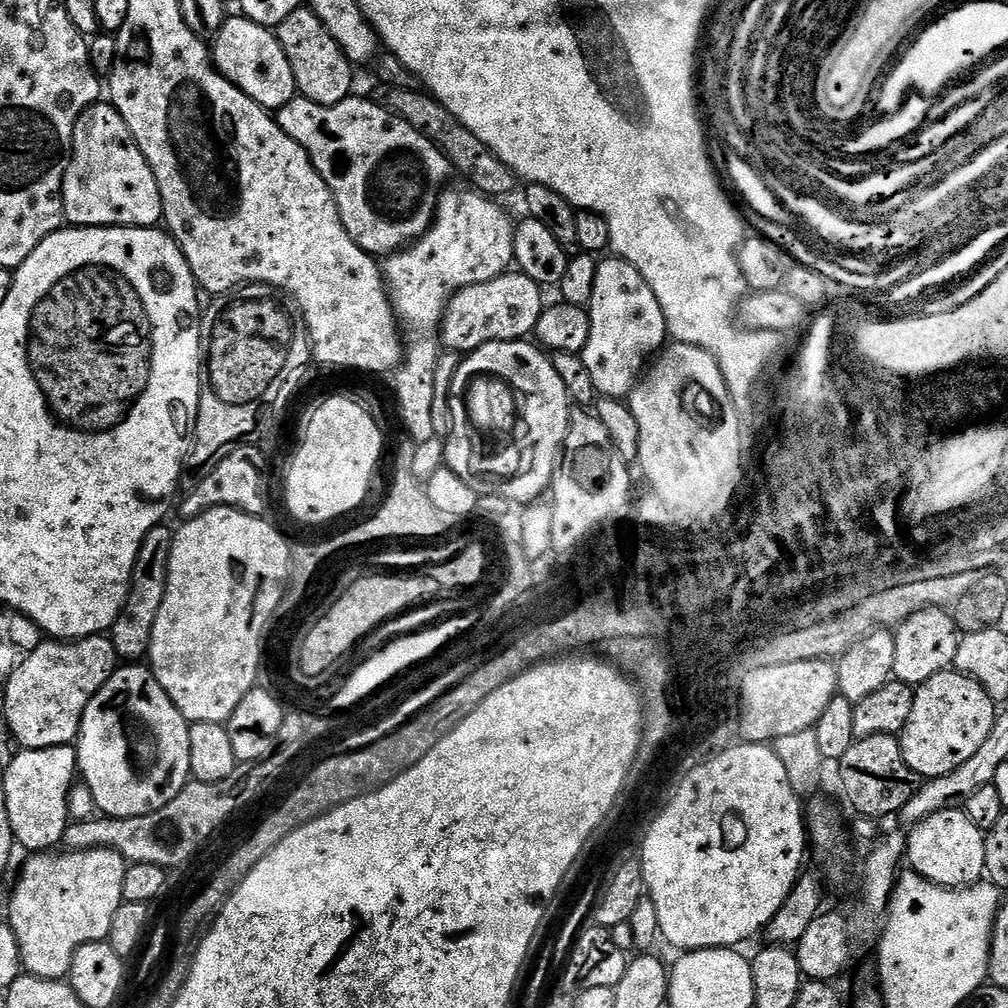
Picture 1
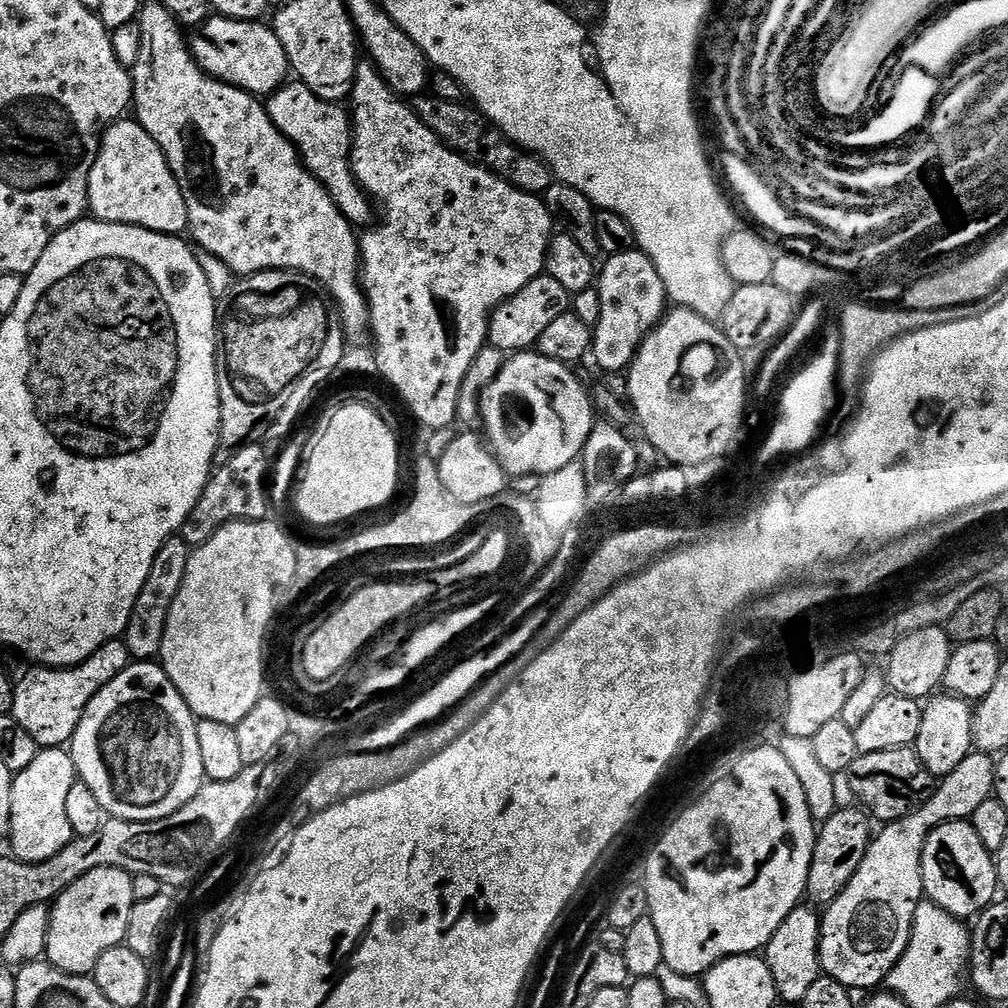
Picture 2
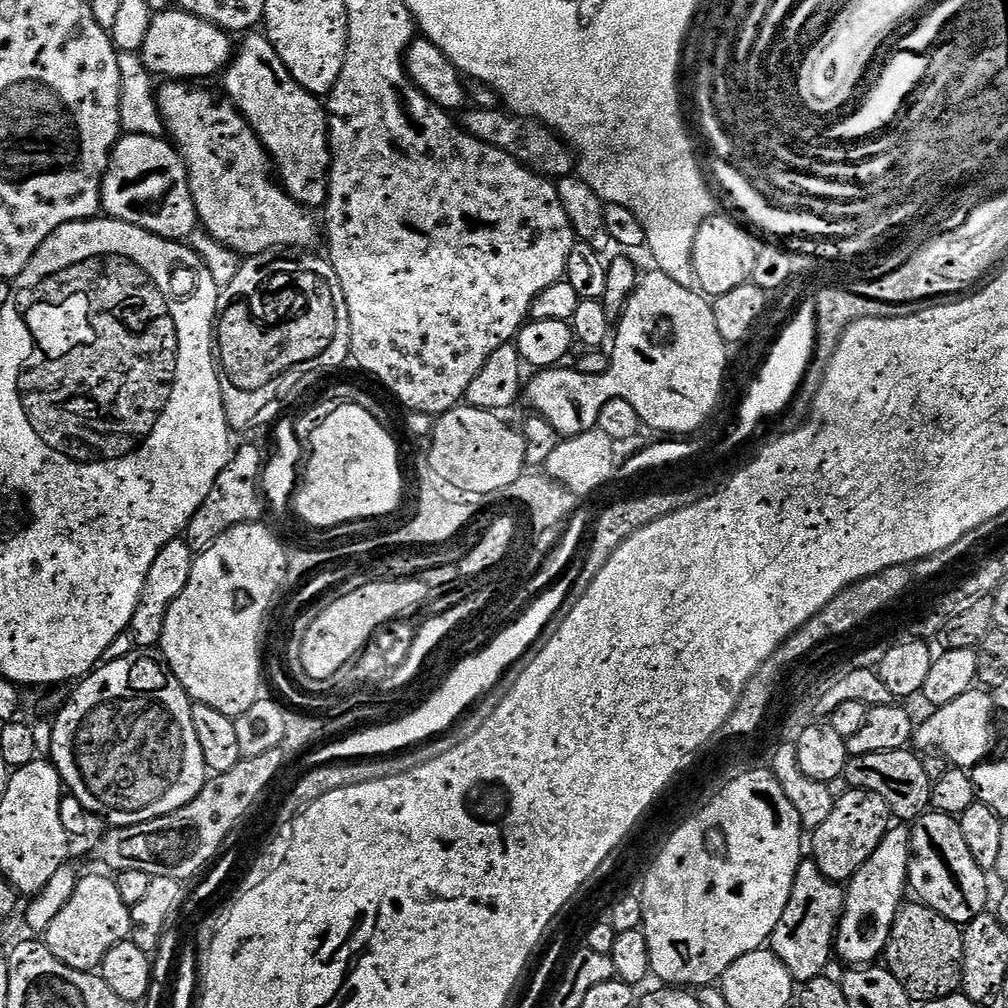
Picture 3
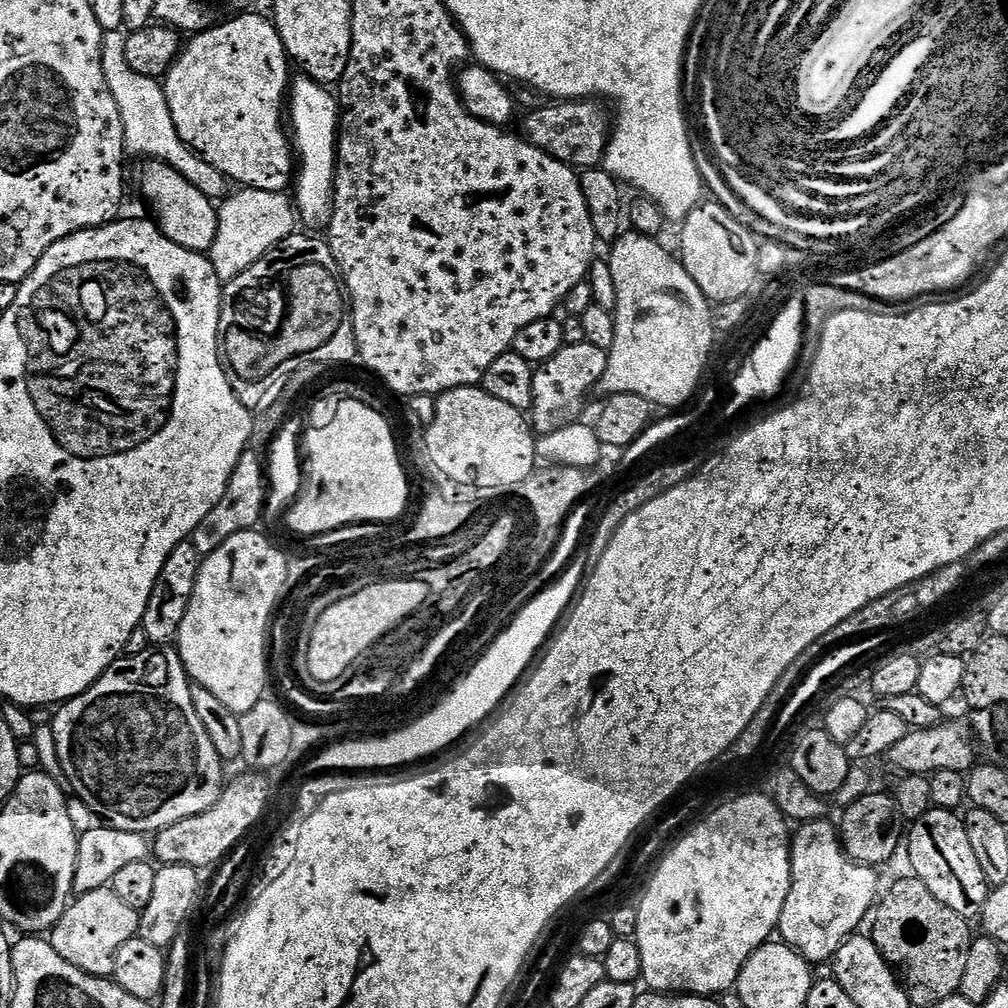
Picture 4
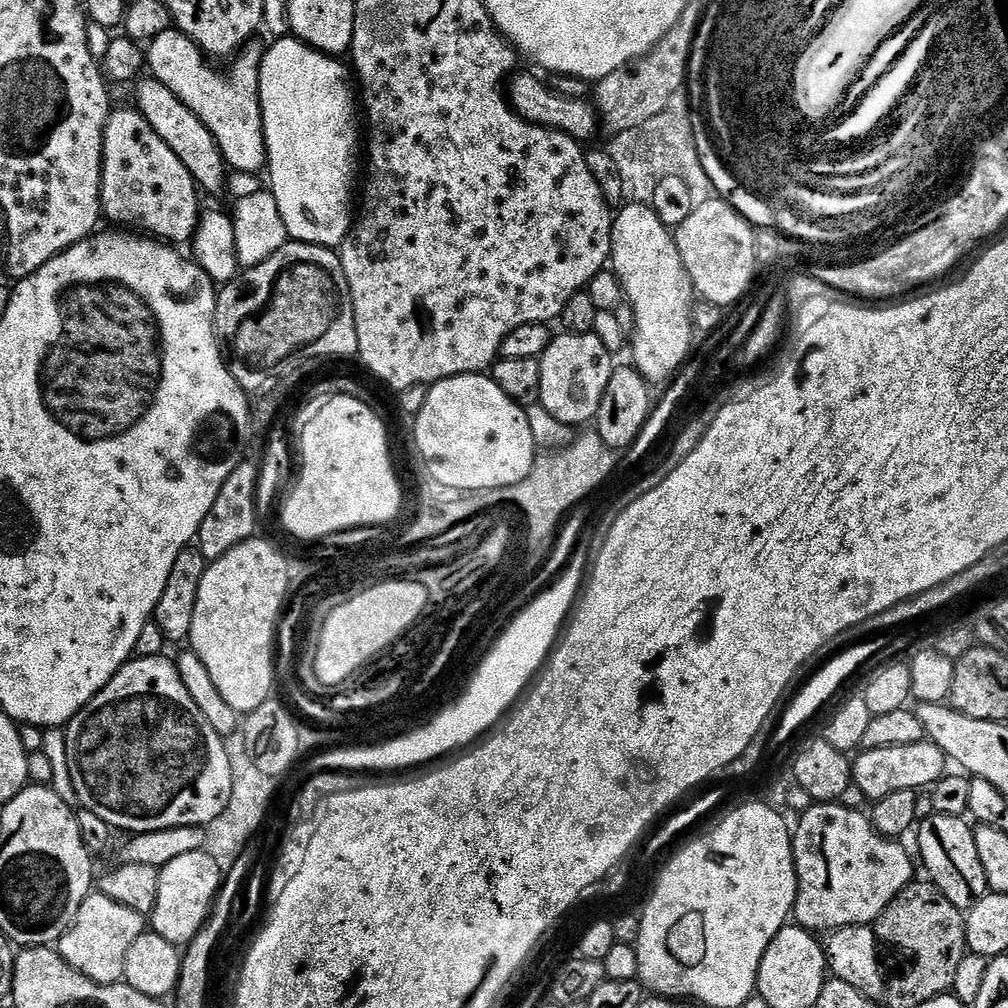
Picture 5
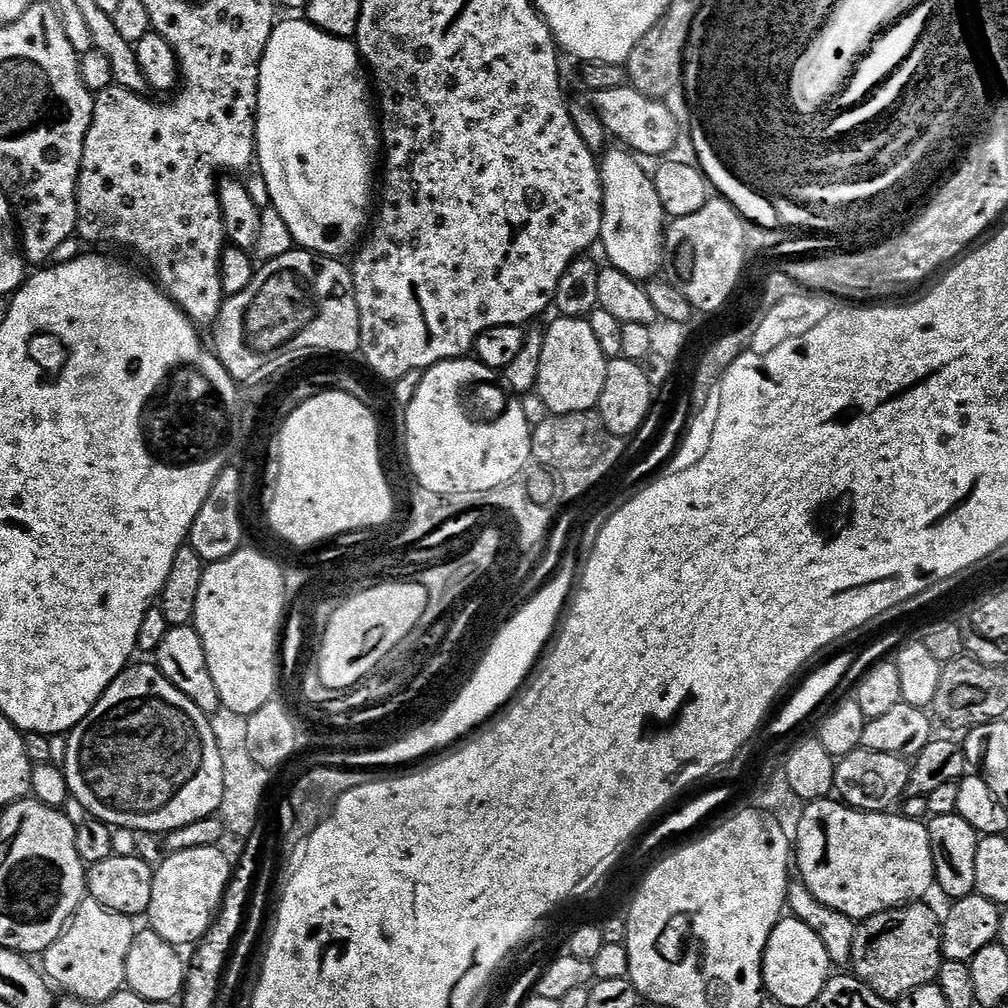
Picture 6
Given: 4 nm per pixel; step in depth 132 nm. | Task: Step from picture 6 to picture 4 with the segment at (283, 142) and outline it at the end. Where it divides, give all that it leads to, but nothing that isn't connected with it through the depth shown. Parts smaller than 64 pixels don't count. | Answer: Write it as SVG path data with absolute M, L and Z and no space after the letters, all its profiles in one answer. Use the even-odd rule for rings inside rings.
M303 74L297 75L291 81L290 84L290 140L294 145L295 155L298 157L298 171L294 176L294 189L296 188L296 194L294 193L294 205L295 205L295 215L298 217L299 223L301 225L305 224L305 229L308 230L316 230L312 228L320 228L320 230L327 229L328 223L330 222L330 218L332 217L332 192L334 191L334 182L336 181L336 141L338 139L338 129L340 126L340 109L338 107L338 100L335 95L332 96L327 87L318 83L317 80L311 80L309 76L305 76Z

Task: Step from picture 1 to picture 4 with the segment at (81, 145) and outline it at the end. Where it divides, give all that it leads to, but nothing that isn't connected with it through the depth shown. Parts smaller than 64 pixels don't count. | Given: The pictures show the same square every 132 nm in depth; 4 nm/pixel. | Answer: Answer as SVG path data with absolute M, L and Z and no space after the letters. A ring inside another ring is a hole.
M149 159L144 165L144 181L140 184L140 192L145 202L152 207L151 215L160 231L170 238L170 242L186 250L208 254L214 246L217 205L208 200L202 190L194 190L194 186L190 186L190 182L186 182L178 170L162 161Z

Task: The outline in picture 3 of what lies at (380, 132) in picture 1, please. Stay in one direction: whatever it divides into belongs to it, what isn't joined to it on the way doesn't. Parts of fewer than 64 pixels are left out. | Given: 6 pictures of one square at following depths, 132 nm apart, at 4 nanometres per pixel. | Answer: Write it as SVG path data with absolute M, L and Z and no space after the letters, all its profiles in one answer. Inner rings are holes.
M248 34L243 37L244 49L235 53L234 59L228 65L226 71L223 73L222 81L224 80L224 88L227 99L231 101L235 107L240 109L240 112L248 119L248 124L256 131L256 136L264 143L264 148L267 149L269 157L274 161L275 167L278 169L278 179L283 188L291 194L293 200L297 203L303 204L309 210L316 210L316 207L327 205L328 202L328 179L330 169L332 167L332 149L330 147L330 116L326 111L325 105L321 103L317 97L313 96L311 92L307 92L300 83L292 77L290 70L282 62L282 58L276 52L275 46L268 40L267 35L260 34L260 36L252 36L256 34Z

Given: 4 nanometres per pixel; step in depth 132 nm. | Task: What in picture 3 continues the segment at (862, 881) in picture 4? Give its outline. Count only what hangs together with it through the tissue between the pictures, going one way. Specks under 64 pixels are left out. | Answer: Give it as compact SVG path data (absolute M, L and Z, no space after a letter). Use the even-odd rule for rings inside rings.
M801 862L796 871L796 881L786 910L772 931L770 950L790 970L793 981L803 982L825 975L827 966L834 960L834 941L840 915L844 912L845 889L839 883L828 880L815 862Z

